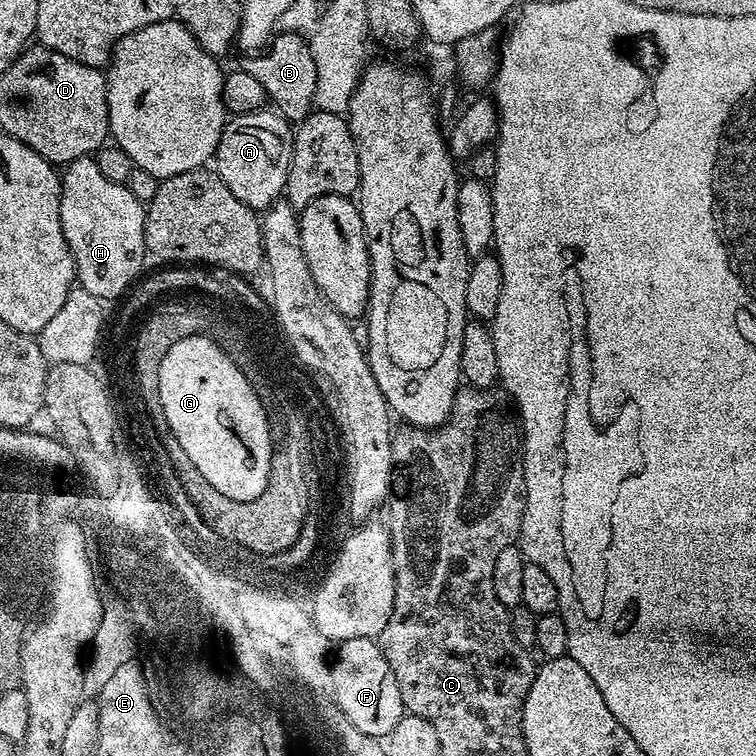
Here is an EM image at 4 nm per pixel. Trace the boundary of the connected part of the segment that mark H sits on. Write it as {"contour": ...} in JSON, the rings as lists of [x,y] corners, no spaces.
{"contour":[[[92,156],[78,158],[63,169],[60,182],[62,230],[76,263],[76,279],[79,287],[90,290],[90,292],[100,292],[101,302],[115,301],[122,294],[128,280],[132,280],[136,268],[140,268],[138,258],[142,249],[142,229],[146,208],[145,205],[136,208],[137,200],[134,194],[130,194],[127,184],[119,184],[106,178],[106,174],[98,170]]]}

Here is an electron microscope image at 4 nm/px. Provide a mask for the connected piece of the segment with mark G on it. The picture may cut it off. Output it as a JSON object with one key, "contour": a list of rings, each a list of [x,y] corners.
{"contour":[[[208,335],[182,338],[170,346],[162,358],[158,385],[166,421],[182,449],[192,455],[194,466],[199,467],[203,477],[208,476],[209,489],[238,502],[258,498],[258,494],[266,490],[272,465],[271,430],[263,401],[235,362]]]}

